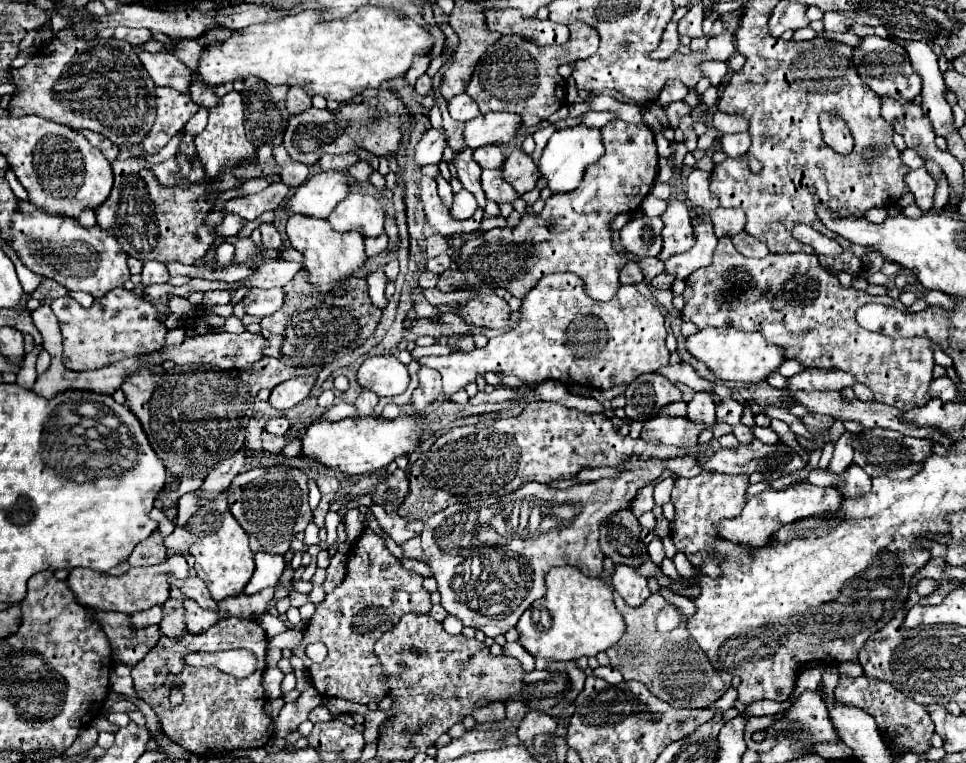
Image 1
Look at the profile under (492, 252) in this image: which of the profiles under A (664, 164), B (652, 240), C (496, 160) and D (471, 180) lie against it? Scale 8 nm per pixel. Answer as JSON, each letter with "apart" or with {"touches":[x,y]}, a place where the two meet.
{"A":{"touches":[657,169]},"B":{"touches":[634,254]},"C":"apart","D":"apart"}

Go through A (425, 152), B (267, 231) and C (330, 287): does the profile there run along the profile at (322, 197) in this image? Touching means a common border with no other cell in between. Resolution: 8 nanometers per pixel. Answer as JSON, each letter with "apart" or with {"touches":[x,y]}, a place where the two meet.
{"A":"apart","B":"apart","C":{"touches":[308,216]}}

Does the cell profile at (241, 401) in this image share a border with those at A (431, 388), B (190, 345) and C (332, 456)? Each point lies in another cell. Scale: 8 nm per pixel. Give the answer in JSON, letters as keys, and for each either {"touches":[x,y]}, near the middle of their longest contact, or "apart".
{"A":"apart","B":{"touches":[226,369]},"C":"apart"}

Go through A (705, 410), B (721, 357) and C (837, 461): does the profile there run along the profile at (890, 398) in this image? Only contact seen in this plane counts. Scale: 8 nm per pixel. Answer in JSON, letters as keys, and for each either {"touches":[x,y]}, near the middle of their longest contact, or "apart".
{"A":"apart","B":{"touches":[750,332]},"C":"apart"}

